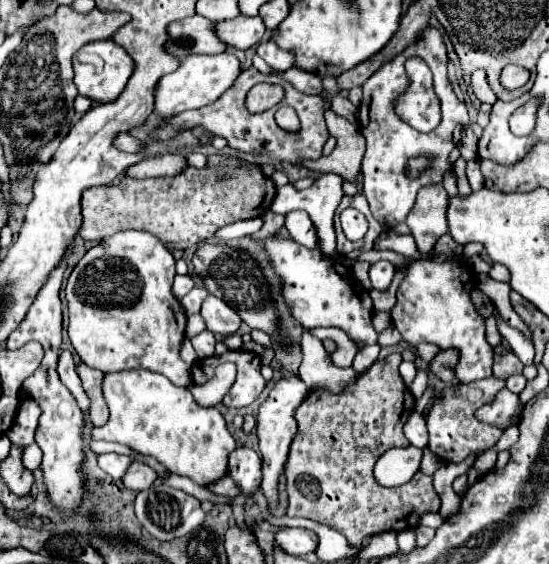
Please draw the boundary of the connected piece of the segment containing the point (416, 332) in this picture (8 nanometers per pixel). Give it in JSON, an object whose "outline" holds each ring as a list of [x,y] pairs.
{"outline":[[[414,260],[408,264],[396,306],[392,308],[392,322],[408,344],[430,342],[440,350],[452,348],[460,352],[458,364],[454,368],[456,380],[460,384],[490,378],[494,364],[494,350],[486,342],[484,318],[470,296],[474,288],[476,276],[464,260]]]}

